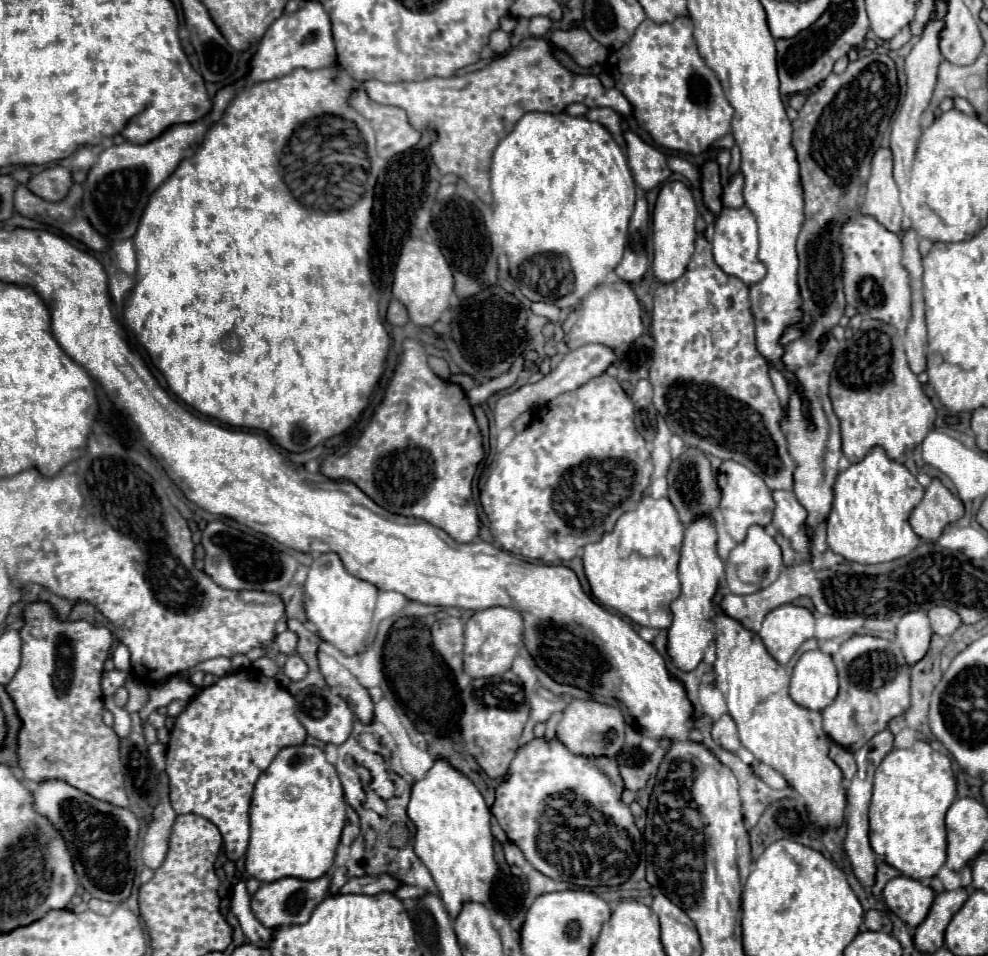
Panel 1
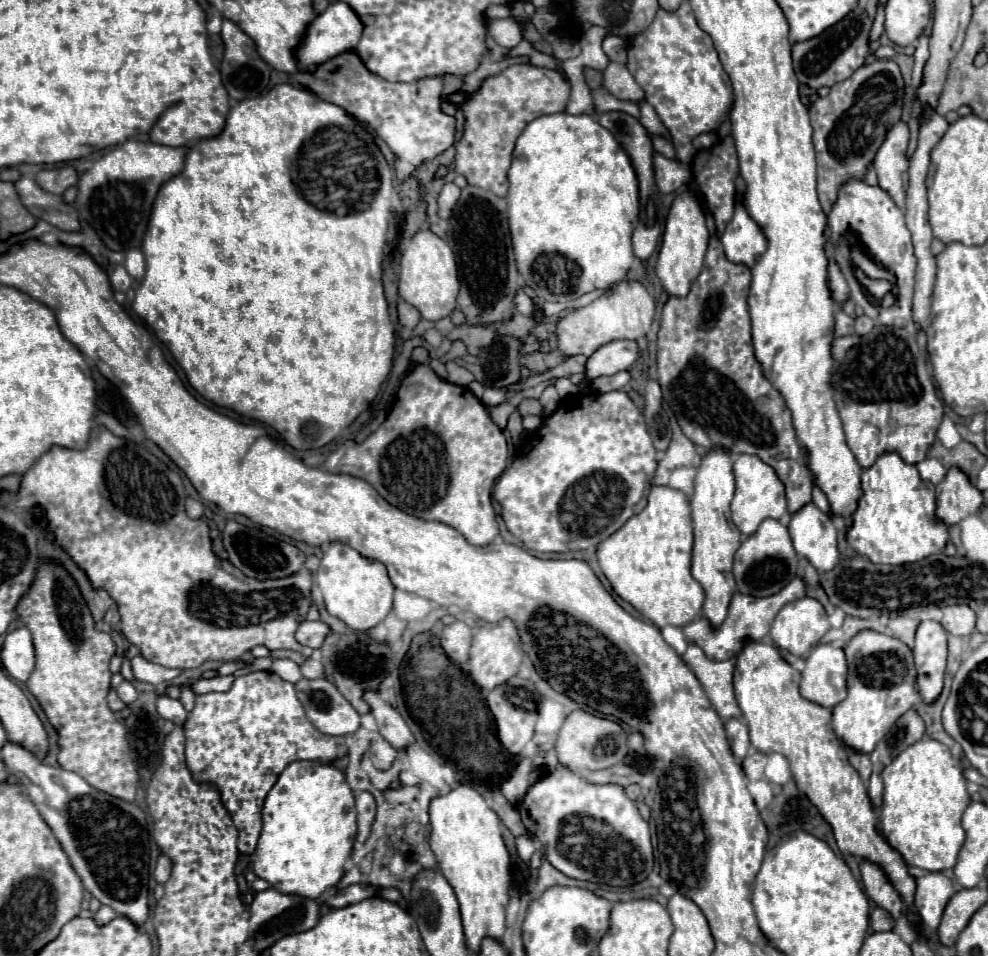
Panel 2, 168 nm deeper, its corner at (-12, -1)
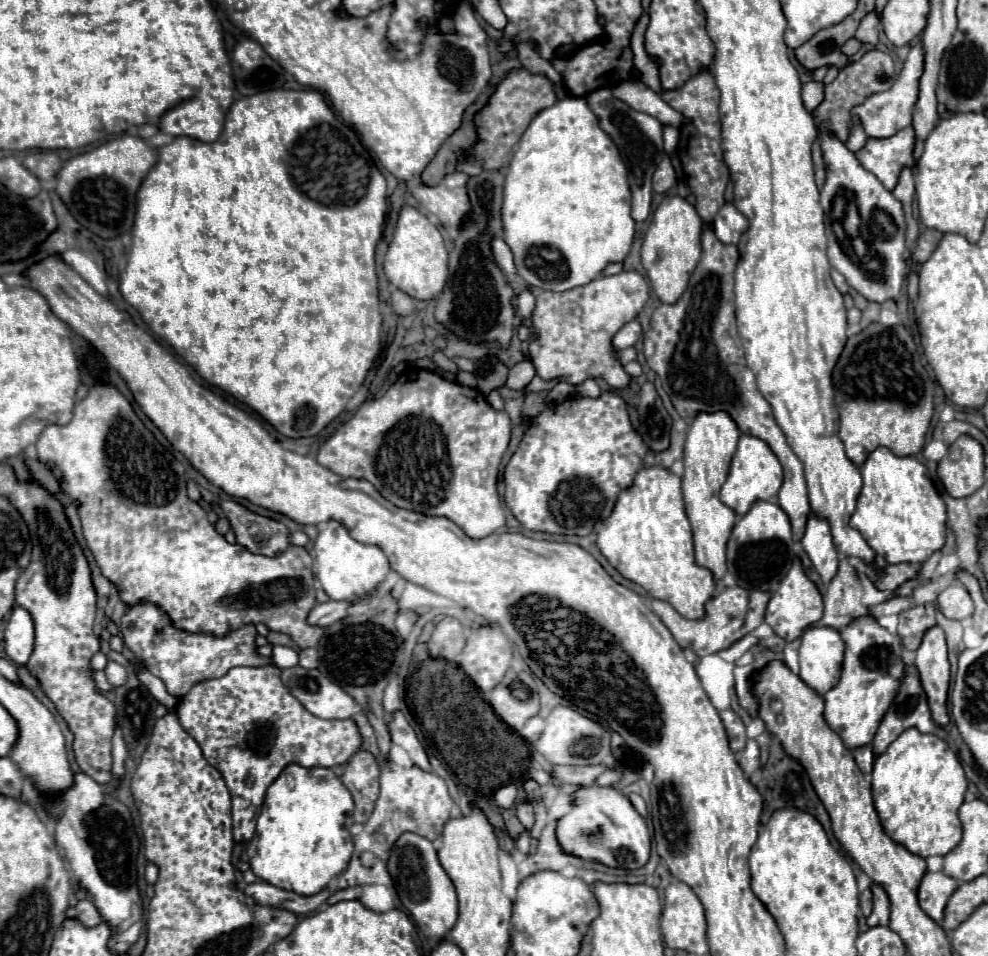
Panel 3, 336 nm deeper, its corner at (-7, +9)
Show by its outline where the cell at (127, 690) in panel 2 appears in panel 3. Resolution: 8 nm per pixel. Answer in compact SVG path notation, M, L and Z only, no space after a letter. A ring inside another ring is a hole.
M109 662L105 668L105 674L107 674L109 684L113 684L113 686L123 686L127 682L127 670L123 666L119 666L117 662Z

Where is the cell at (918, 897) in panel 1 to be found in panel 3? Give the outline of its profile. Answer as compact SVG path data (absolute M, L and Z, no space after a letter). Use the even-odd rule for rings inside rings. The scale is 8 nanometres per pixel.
M927 872L919 884L919 906L929 918L941 924L943 908L957 886L959 882L943 872L935 872L935 874Z

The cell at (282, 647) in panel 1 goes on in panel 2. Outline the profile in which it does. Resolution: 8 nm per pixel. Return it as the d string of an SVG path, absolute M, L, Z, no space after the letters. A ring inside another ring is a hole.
M314 620L314 622L302 622L298 632L296 632L296 640L304 646L310 646L310 648L320 648L324 638L332 632L332 628L322 622L322 620Z

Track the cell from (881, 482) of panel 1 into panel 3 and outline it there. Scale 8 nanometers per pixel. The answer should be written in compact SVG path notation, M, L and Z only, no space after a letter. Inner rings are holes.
M877 448L861 466L863 488L851 526L861 532L865 542L889 564L925 562L945 544L947 512L945 500L935 490L925 464L913 456L899 458L887 448Z

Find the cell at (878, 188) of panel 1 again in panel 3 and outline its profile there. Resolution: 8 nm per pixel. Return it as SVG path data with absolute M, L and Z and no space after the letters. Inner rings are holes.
M917 42L911 48L911 52L905 60L905 66L903 66L897 82L893 84L893 88L887 92L881 92L879 96L869 96L863 104L859 104L859 108L855 108L855 116L861 118L861 124L869 138L885 140L885 138L895 136L899 130L911 126L911 114L913 114L913 104L917 100L917 82L919 82L921 72L923 72L923 46L921 46L921 42Z

